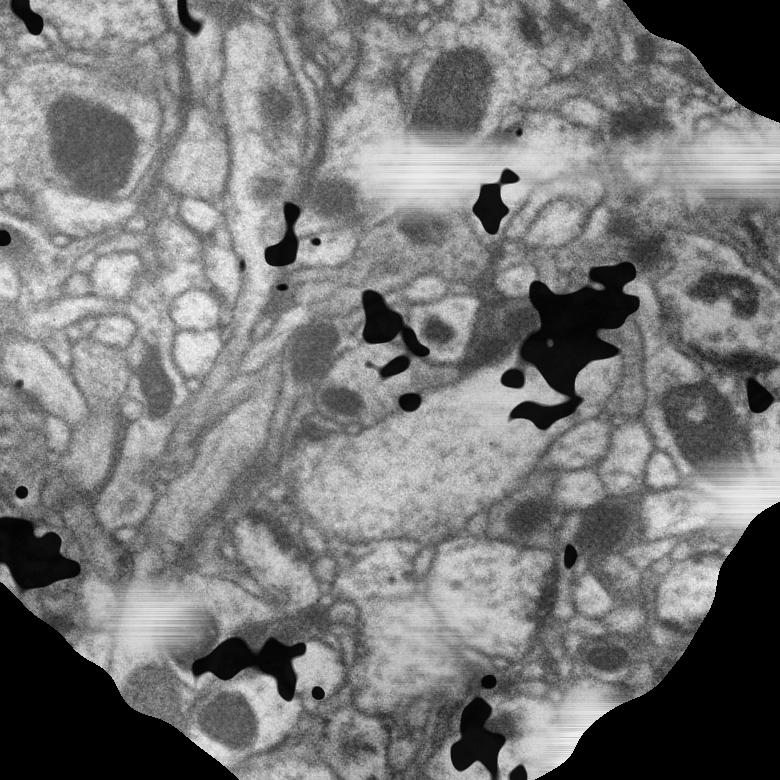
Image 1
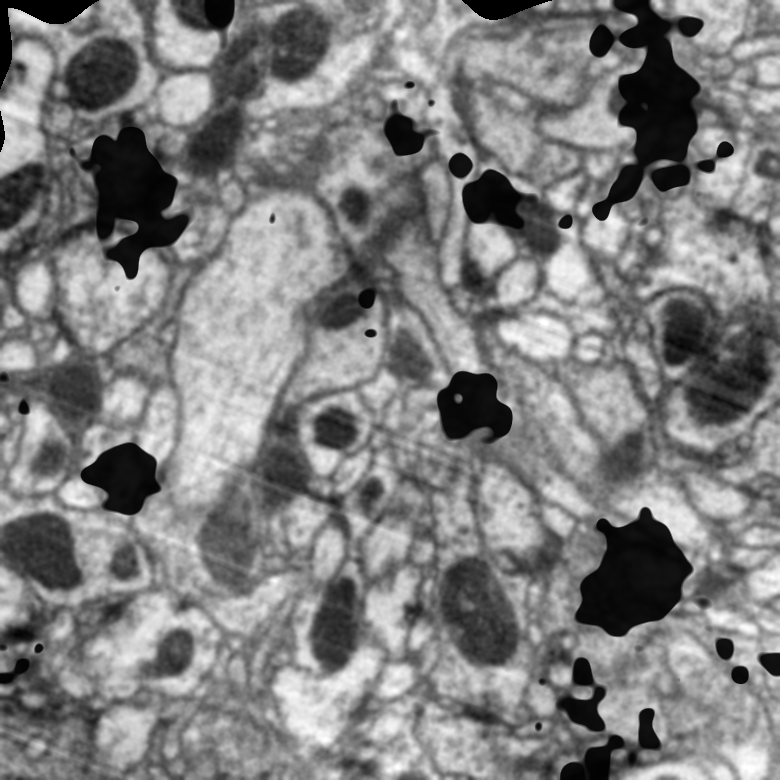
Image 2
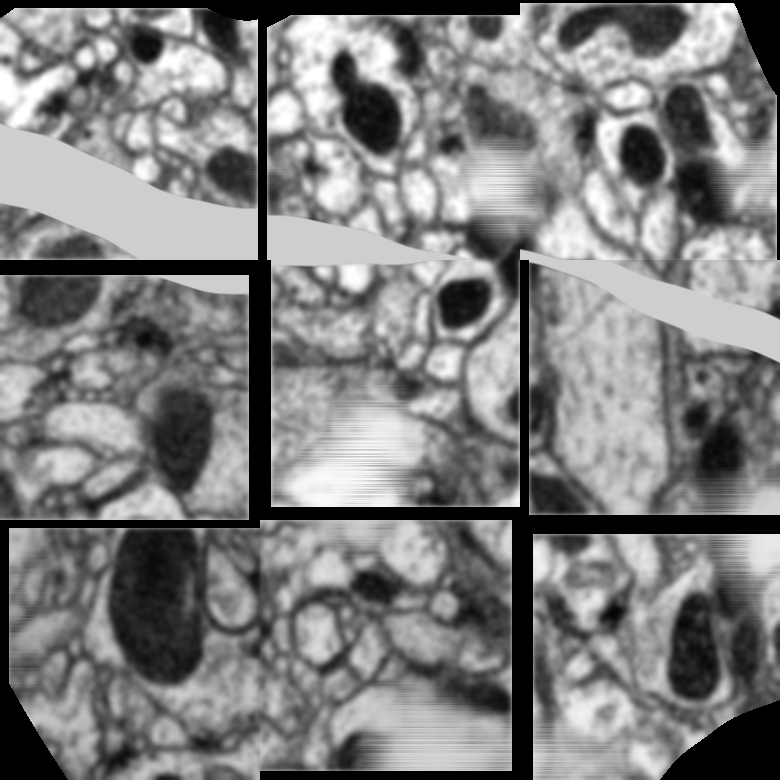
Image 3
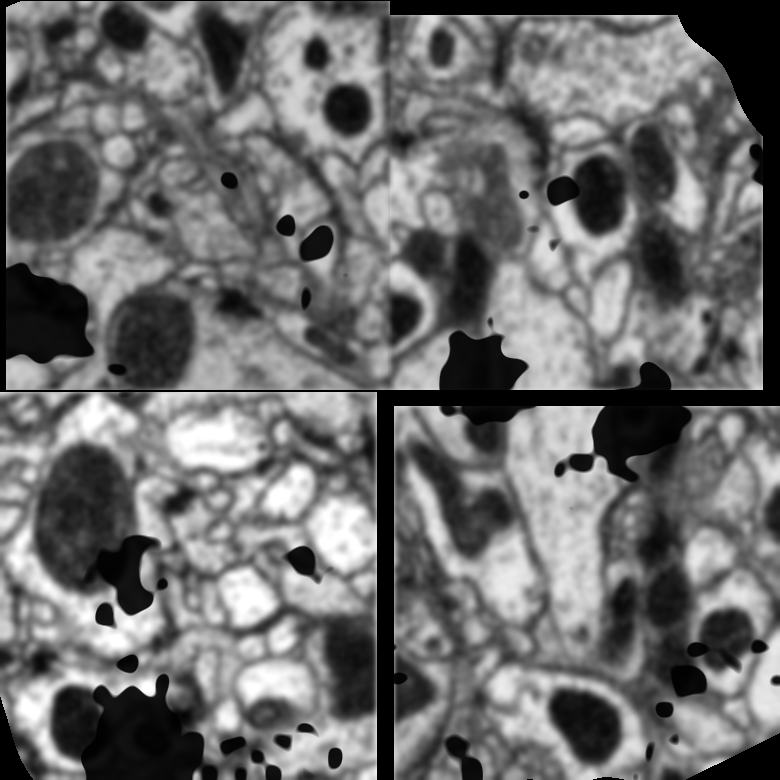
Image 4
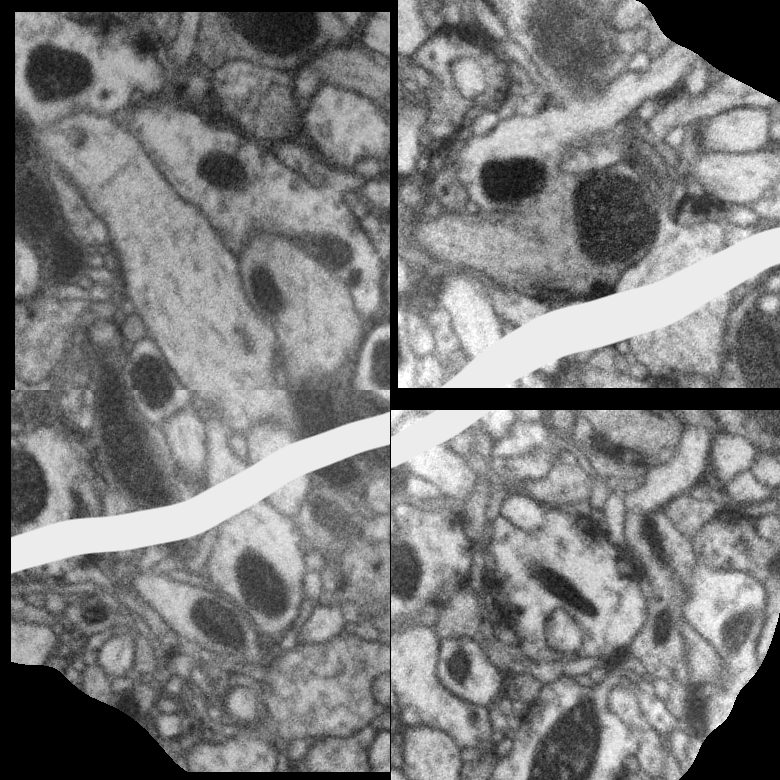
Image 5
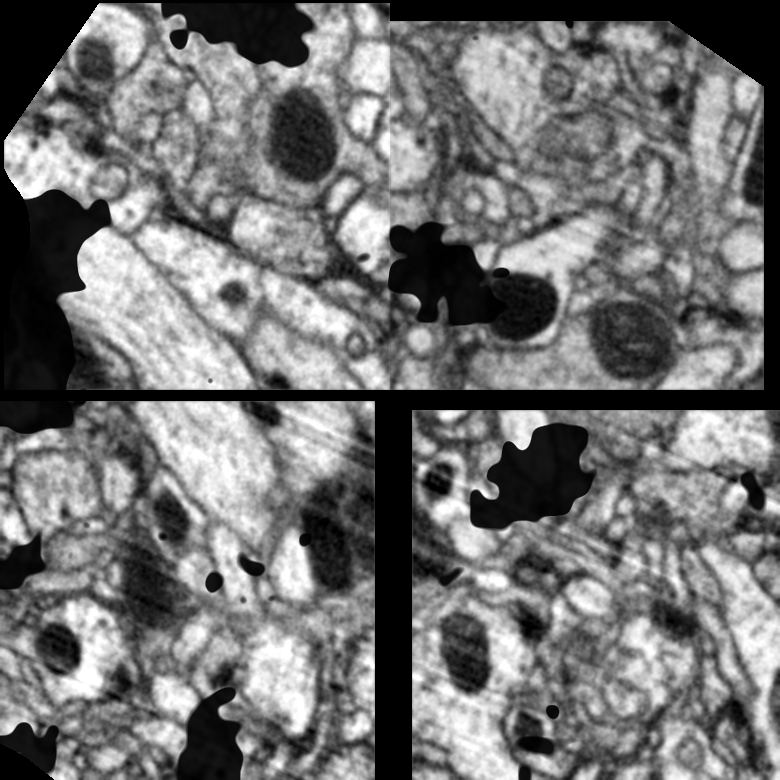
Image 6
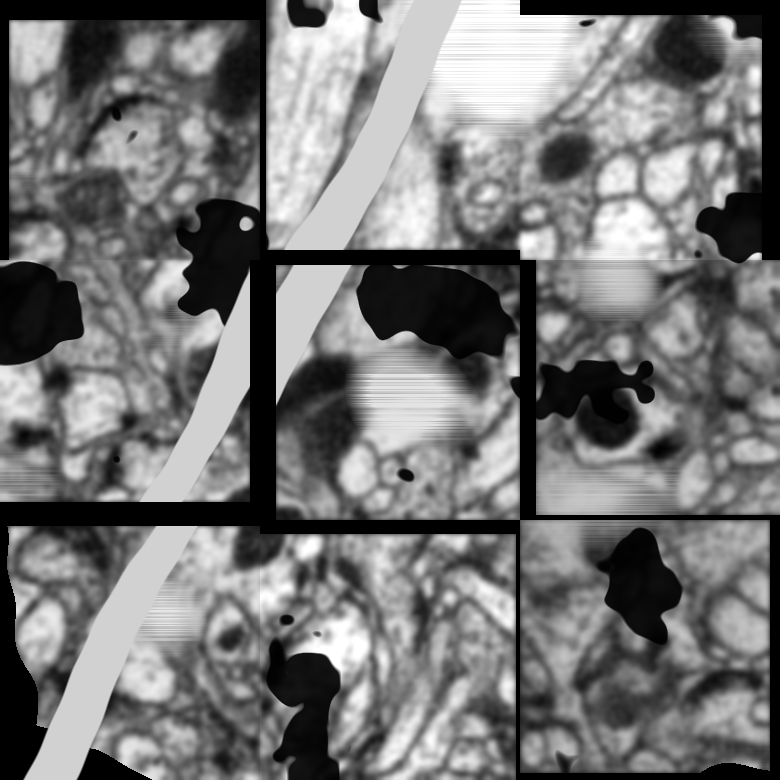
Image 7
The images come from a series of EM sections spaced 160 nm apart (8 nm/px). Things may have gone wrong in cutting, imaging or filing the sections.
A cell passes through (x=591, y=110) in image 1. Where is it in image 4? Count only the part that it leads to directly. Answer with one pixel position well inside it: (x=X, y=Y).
(x=252, y=114)

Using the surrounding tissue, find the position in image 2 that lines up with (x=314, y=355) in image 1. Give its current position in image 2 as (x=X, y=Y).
(x=400, y=327)

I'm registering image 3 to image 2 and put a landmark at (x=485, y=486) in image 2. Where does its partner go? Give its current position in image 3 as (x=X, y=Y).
(x=305, y=347)

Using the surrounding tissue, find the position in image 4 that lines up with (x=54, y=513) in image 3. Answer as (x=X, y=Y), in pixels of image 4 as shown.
(x=0, y=430)

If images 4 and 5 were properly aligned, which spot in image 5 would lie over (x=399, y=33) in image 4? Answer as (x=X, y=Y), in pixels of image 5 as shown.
(x=502, y=672)

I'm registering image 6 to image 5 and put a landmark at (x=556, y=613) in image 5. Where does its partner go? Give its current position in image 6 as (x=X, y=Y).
(x=619, y=677)

